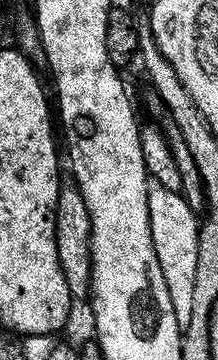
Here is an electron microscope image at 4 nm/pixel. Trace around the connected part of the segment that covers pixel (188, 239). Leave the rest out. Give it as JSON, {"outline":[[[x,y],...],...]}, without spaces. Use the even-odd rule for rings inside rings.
{"outline":[[[148,180],[147,198],[149,199],[150,234],[153,235],[154,250],[161,264],[174,314],[180,332],[189,327],[190,312],[193,307],[194,276],[197,271],[197,243],[199,242],[199,219],[190,209],[180,192],[169,191],[161,183]]]}

